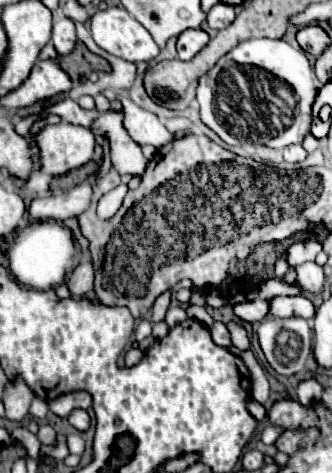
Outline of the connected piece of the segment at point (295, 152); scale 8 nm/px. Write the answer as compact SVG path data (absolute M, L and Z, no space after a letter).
M293 144L293 146L287 146L287 148L283 150L283 158L285 158L287 162L295 164L295 162L303 162L303 160L307 158L307 152L305 152L305 148L303 148L301 144Z

